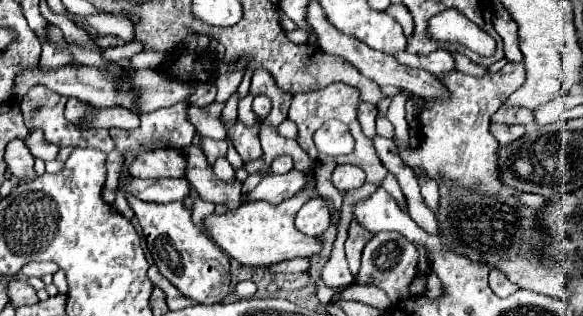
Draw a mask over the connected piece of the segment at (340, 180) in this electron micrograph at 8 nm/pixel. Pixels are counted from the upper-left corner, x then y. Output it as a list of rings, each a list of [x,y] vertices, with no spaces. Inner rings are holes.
[[[337,165],[333,171],[333,185],[343,193],[365,183],[365,173],[355,165]]]

